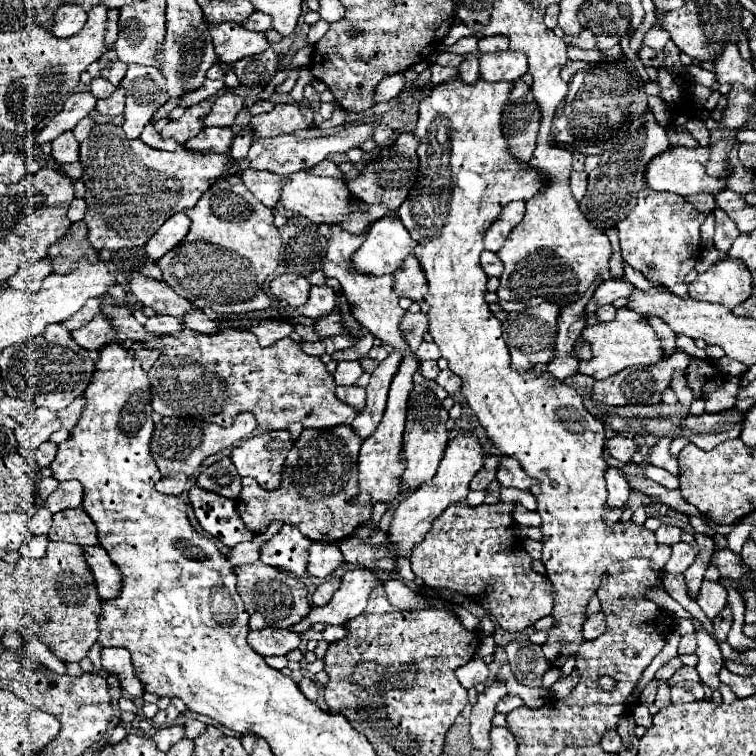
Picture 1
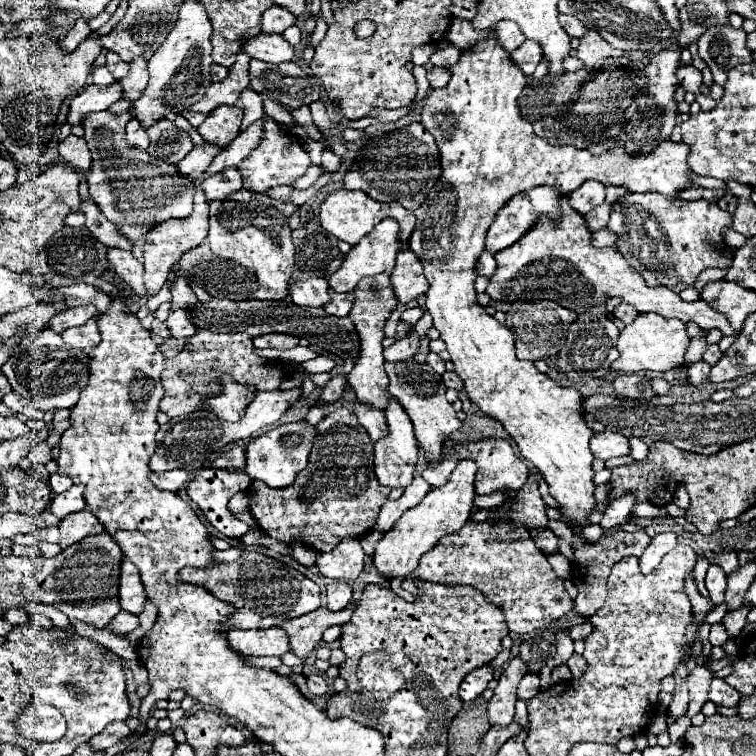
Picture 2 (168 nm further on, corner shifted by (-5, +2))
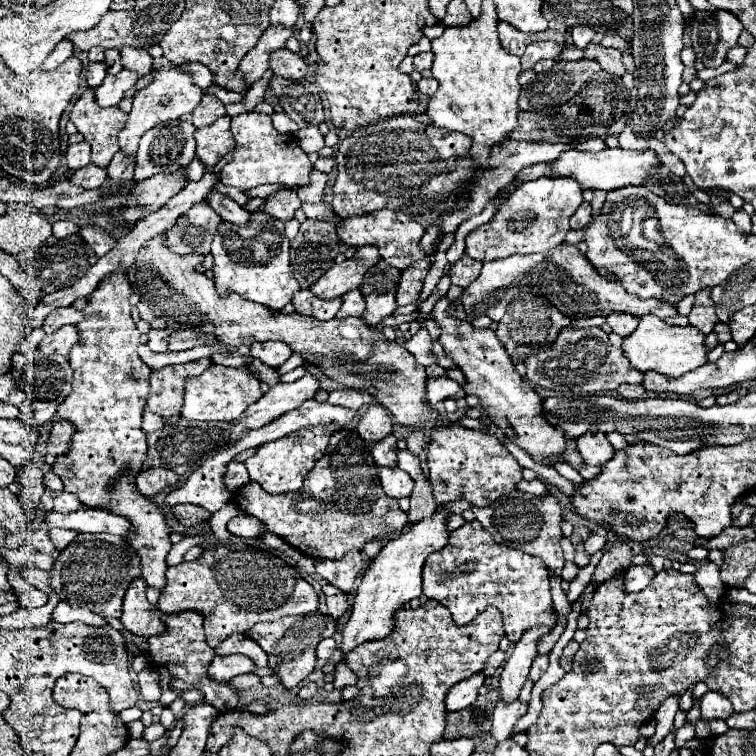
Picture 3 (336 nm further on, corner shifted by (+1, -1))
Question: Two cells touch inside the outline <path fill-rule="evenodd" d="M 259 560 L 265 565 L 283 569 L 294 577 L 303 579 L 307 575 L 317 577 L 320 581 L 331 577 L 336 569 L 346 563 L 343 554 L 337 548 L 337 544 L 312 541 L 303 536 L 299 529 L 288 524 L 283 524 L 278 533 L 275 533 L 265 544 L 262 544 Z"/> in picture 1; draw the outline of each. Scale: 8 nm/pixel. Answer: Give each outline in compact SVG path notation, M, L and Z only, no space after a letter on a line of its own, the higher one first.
M283 524L278 533L262 544L259 560L303 579L311 543L312 540L303 536L299 529Z
M312 541L308 551L306 575L326 580L340 566L346 563L343 554L335 543L320 543Z

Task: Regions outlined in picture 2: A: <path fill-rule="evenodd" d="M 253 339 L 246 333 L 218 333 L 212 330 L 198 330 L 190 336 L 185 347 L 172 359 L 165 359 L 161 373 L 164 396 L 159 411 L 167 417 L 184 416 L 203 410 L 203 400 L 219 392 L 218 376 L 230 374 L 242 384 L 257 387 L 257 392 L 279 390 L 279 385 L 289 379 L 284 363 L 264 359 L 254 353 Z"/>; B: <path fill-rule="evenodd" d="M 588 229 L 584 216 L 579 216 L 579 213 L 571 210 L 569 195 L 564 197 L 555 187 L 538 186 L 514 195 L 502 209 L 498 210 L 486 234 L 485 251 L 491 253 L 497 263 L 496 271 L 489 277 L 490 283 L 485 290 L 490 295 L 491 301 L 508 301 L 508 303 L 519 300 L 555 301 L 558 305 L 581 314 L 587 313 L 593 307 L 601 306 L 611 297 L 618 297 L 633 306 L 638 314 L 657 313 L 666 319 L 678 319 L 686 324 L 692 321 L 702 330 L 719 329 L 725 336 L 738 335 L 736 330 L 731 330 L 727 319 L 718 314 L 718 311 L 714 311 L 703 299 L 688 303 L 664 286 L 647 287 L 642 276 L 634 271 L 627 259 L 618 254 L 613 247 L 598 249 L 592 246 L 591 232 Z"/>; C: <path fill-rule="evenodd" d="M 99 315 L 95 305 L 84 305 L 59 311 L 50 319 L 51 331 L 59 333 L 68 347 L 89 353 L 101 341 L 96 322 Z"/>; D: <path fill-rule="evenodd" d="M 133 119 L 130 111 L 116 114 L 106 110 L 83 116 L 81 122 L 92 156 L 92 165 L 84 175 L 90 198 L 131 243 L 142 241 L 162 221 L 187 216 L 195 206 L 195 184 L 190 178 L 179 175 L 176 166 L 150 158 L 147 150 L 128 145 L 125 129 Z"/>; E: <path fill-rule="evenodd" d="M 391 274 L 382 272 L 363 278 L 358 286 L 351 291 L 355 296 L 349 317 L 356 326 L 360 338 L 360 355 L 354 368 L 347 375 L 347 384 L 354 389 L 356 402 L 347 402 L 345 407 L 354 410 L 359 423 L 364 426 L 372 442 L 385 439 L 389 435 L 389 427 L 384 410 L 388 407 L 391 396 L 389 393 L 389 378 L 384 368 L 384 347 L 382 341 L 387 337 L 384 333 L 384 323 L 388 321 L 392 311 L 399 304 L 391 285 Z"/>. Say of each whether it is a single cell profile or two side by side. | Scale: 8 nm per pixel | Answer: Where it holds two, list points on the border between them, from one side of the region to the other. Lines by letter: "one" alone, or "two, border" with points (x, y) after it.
A: one
B: two, border (563, 196), (558, 222), (553, 224), (541, 216), (517, 241), (493, 256)
C: two, border (96, 317), (94, 316), (77, 326), (69, 326), (60, 333)
D: one
E: two, border (356, 401), (373, 406), (383, 412)

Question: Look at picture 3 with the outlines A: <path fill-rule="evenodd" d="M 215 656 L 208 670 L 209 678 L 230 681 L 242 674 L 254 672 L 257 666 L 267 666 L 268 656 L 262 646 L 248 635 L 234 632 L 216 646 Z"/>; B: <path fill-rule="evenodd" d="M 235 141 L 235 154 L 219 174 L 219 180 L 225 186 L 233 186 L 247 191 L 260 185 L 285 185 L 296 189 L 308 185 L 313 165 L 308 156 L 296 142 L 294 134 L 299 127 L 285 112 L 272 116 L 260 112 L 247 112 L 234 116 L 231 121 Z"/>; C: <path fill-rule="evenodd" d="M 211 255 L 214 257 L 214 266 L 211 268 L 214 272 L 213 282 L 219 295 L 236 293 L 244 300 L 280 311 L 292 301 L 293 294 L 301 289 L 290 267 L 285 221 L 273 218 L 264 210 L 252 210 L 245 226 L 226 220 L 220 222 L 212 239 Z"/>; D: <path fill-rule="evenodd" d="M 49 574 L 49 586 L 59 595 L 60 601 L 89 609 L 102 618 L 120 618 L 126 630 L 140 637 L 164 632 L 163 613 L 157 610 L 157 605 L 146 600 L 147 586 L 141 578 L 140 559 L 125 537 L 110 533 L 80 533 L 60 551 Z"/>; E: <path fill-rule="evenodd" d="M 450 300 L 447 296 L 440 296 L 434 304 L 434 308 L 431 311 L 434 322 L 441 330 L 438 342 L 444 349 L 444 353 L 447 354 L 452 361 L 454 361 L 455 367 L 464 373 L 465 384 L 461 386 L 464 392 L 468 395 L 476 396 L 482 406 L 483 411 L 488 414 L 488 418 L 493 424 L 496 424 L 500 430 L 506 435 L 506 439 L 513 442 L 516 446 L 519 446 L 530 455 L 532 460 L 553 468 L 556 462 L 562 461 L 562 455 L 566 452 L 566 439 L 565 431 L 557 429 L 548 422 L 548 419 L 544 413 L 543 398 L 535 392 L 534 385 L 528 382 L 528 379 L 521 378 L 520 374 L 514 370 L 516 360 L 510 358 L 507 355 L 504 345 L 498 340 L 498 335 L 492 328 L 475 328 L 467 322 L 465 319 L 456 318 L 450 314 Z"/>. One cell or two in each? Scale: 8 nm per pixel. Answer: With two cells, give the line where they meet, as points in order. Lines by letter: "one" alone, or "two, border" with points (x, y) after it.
A: two, border (217, 656), (234, 653), (243, 654), (249, 657), (256, 666)
B: two, border (271, 116), (272, 125), (278, 131), (293, 135)
C: one
D: two, border (140, 577), (136, 577), (125, 589), (120, 617)
E: one

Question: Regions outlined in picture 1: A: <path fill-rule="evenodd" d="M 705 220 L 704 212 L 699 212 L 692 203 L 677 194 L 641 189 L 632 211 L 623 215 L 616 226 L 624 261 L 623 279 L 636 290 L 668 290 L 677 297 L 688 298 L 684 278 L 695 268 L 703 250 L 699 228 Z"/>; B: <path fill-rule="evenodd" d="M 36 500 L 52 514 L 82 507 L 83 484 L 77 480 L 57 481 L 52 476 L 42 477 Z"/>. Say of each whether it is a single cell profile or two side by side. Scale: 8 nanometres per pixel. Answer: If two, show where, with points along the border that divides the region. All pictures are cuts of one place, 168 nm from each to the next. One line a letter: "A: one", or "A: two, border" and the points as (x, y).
A: two, border (624, 264), (629, 264), (650, 281), (660, 283), (666, 289)
B: two, border (60, 481), (46, 499), (40, 503)

